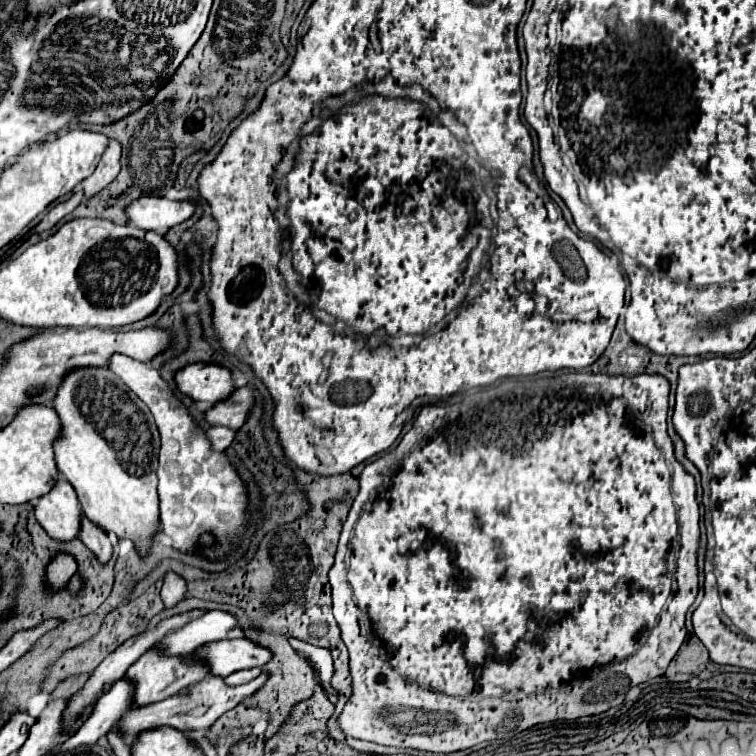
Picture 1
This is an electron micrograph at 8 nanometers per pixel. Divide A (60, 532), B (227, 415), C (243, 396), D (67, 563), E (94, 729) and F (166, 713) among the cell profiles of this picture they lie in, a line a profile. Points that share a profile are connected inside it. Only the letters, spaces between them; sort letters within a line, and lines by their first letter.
A
B C
D
E
F

